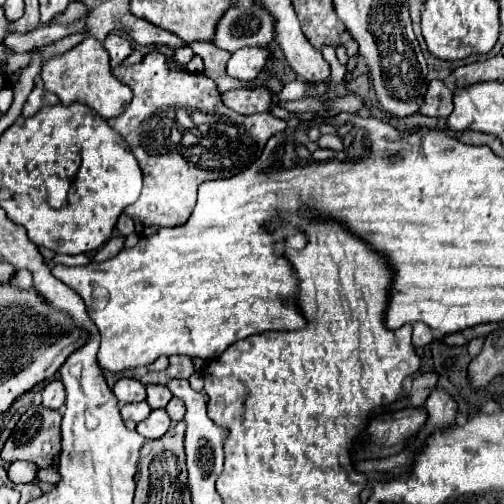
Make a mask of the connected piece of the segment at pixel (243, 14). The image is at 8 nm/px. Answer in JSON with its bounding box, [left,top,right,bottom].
[214,3,274,53]

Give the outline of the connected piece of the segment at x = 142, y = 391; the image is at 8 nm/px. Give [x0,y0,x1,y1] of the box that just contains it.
[114,377,146,405]

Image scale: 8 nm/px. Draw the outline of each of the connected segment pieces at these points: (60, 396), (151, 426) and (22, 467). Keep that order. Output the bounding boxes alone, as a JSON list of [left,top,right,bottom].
[[42,379,66,409],[136,409,170,439],[8,461,38,483]]

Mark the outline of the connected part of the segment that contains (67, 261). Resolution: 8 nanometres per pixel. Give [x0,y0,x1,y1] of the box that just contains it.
[54,255,90,265]

